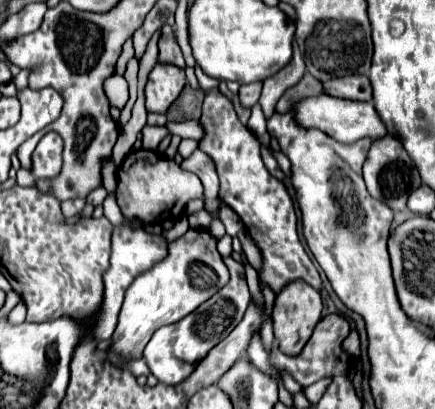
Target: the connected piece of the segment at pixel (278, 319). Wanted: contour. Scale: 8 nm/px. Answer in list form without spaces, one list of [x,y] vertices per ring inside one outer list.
[[[302,281],[290,283],[284,291],[278,293],[272,317],[274,317],[274,335],[282,353],[288,353],[290,357],[294,357],[296,353],[300,353],[300,349],[304,349],[304,345],[308,343],[308,337],[312,337],[312,329],[322,319],[320,311],[322,311],[320,293]]]

